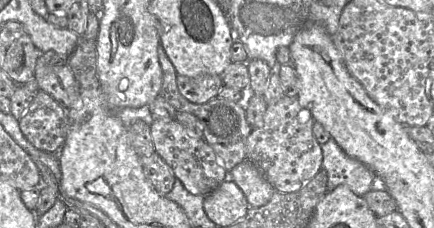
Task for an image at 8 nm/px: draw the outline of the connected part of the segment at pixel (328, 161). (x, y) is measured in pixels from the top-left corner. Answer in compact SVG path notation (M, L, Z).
M330 138L321 145L322 168L327 172L327 191L339 185L348 186L356 195L363 196L371 190L384 190L383 182L370 168L348 156L337 142Z

